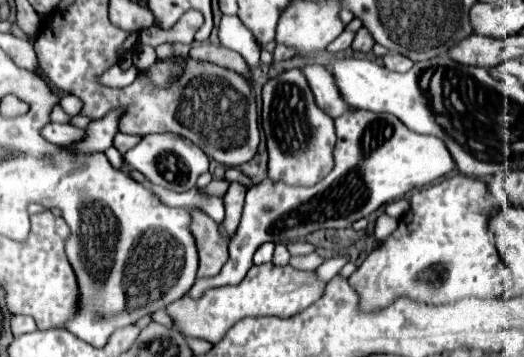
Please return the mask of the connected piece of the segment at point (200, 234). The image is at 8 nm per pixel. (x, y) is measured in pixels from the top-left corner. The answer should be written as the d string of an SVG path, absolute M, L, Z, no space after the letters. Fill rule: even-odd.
M192 211L192 233L196 237L200 269L198 277L214 277L224 267L228 259L228 243L218 231L218 223L214 223L202 211Z

